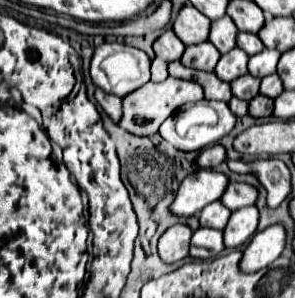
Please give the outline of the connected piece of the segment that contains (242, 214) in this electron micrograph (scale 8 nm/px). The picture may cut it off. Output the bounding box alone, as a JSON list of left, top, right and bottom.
[223,205,259,249]

